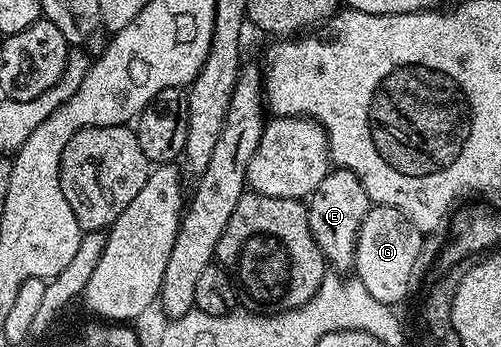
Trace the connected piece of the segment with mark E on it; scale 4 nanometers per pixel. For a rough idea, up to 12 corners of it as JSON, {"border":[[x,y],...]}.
{"border":[[330,168],[307,198],[326,262],[352,270],[371,207],[349,169]]}

